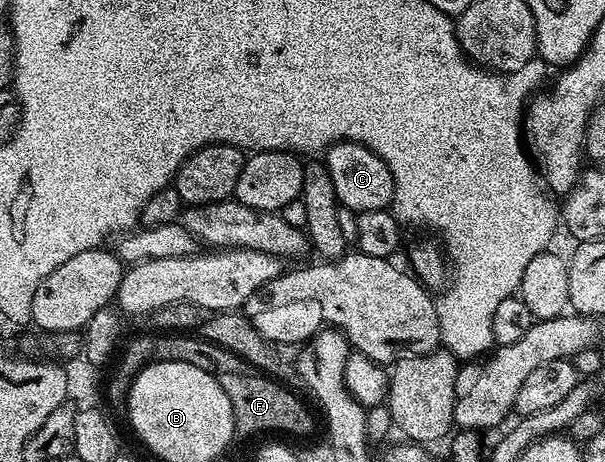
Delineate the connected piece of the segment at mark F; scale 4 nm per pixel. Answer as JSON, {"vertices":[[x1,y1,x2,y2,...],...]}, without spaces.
{"vertices":[[223,373,219,376,223,385,223,393,227,393,227,401,231,401,231,409,237,426,236,434,261,435,264,431,282,431,285,435,305,435,313,427,313,415,305,408,305,403,293,391,288,391,284,382,261,373]]}

